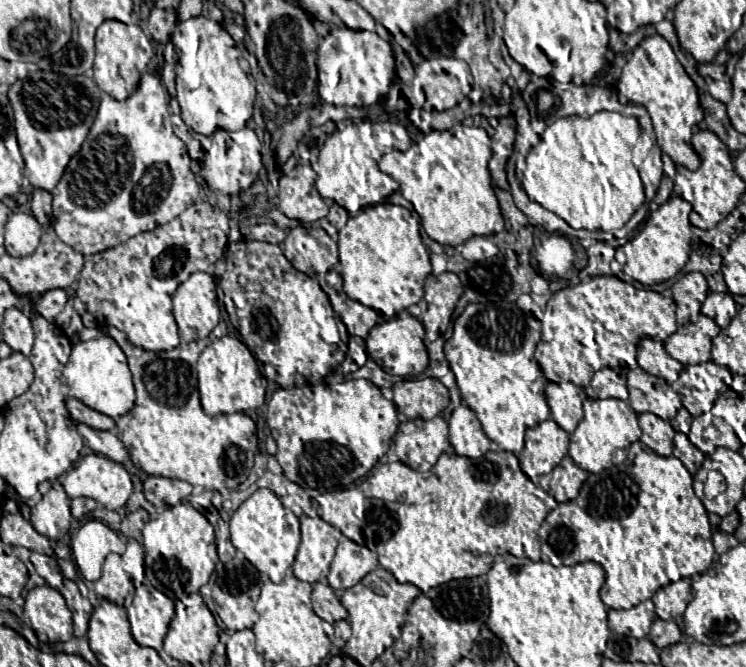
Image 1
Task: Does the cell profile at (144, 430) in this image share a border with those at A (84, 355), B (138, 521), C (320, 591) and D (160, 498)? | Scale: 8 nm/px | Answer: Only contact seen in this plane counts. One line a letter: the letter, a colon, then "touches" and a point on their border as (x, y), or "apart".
A: touches (129, 370)
B: apart
C: apart
D: touches (171, 477)

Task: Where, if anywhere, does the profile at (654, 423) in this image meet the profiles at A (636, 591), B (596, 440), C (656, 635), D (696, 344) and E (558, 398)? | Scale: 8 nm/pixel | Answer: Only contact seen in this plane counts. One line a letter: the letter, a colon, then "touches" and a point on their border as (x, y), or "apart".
A: touches (653, 450)
B: touches (639, 426)
C: apart
D: apart
E: apart

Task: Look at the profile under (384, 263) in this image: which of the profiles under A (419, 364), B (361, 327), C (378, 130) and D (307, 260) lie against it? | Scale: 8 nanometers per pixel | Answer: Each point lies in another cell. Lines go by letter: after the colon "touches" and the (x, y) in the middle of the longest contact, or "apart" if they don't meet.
A: touches (396, 314)
B: touches (352, 298)
C: touches (367, 206)
D: touches (338, 254)

